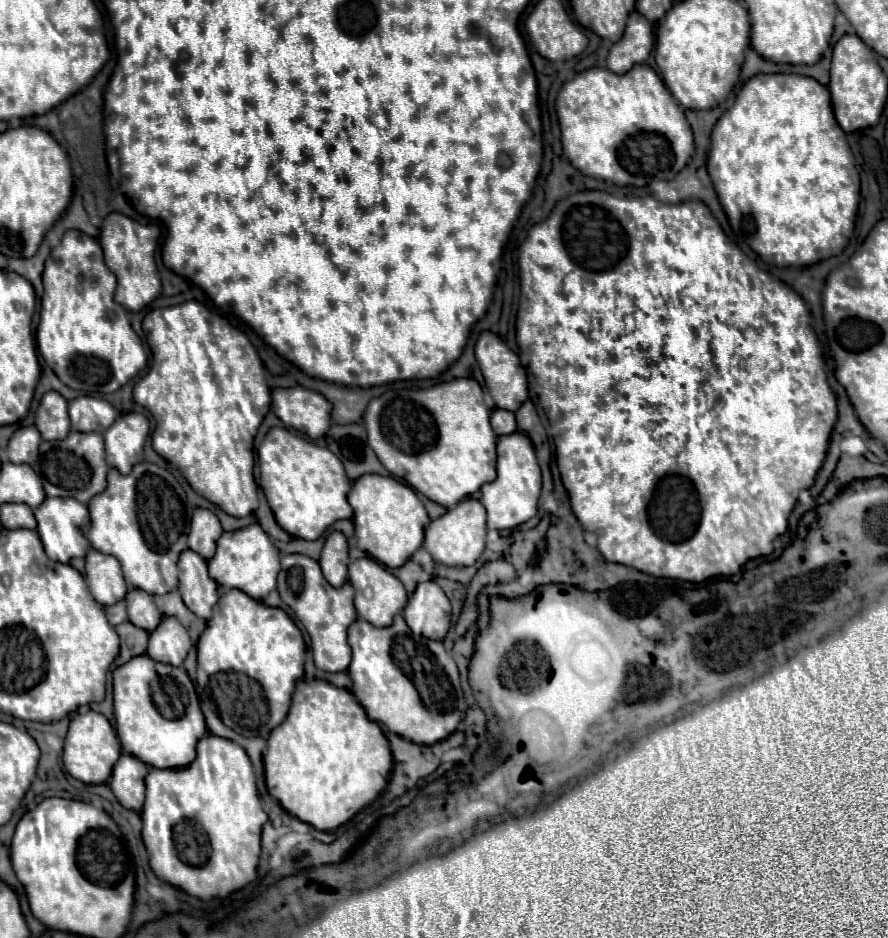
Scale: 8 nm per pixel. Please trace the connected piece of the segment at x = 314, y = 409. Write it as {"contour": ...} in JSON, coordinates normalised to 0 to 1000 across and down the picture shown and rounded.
{"contour":[[[342,413],[309,415],[306,438],[322,455],[333,457],[349,468],[365,466],[374,451],[374,430],[363,419]]]}

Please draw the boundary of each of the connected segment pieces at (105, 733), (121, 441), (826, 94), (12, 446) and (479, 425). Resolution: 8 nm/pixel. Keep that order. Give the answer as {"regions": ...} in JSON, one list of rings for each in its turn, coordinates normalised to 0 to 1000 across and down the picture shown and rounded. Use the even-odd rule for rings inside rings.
{"regions":[[[[99,758],[95,762],[83,762],[79,767],[79,777],[72,790],[72,818],[83,830],[104,837],[119,835],[122,828],[126,826],[126,818],[133,811],[133,807],[135,807],[135,790],[117,762]]],[[[158,440],[135,442],[128,453],[117,462],[119,491],[124,498],[144,506],[153,494],[162,489],[162,470],[167,466],[169,451]]],[[[874,78],[874,80],[849,80],[838,88],[833,99],[829,101],[827,112],[811,125],[802,140],[802,155],[800,155],[800,165],[797,165],[797,187],[804,195],[804,201],[809,206],[809,212],[822,233],[822,240],[827,248],[840,257],[847,268],[851,268],[858,278],[874,283],[874,285],[908,285],[917,283],[923,276],[937,274],[948,270],[953,263],[959,246],[962,246],[962,231],[966,225],[966,214],[968,214],[968,187],[962,178],[962,165],[953,152],[950,140],[946,138],[939,120],[937,120],[937,110],[935,110],[935,97],[923,91],[914,82],[903,82],[903,80],[892,80],[892,78]]],[[[25,455],[20,457],[11,472],[9,472],[9,489],[14,494],[32,494],[36,496],[43,487],[43,474],[45,474],[47,466],[43,462],[41,455]]],[[[509,404],[484,415],[448,417],[441,423],[435,419],[426,425],[419,425],[410,440],[410,455],[414,462],[414,474],[419,474],[428,494],[444,509],[457,513],[468,523],[498,541],[511,541],[532,526],[541,523],[545,515],[559,511],[559,464],[552,455],[552,436],[545,430],[543,413],[534,404]],[[471,434],[475,434],[475,438],[482,438],[482,447],[466,447],[471,442],[464,436],[471,438]]]]}

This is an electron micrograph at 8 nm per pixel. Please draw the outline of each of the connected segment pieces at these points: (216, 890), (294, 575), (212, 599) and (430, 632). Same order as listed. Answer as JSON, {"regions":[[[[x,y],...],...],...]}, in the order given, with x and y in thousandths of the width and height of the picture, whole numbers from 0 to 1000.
{"regions":[[[[234,784],[223,790],[223,807],[216,816],[207,820],[169,820],[164,828],[164,856],[158,871],[159,890],[167,909],[168,922],[178,937],[230,961],[236,961],[241,956],[255,956],[288,937],[288,924],[293,916],[293,890],[297,877],[302,875],[302,869],[297,867],[291,850],[284,813],[277,801],[264,790]]],[[[318,592],[315,598],[318,598],[318,607],[313,615],[313,632],[318,641],[331,651],[336,662],[345,668],[351,681],[351,698],[354,698],[356,711],[372,717],[390,715],[396,705],[394,688],[390,683],[390,673],[401,660],[396,624],[387,622],[381,628],[374,626],[365,617],[358,598],[345,592]]],[[[209,585],[200,594],[200,609],[200,632],[205,634],[205,641],[218,656],[234,662],[245,641],[245,626],[243,619],[239,619],[234,613],[232,598],[223,590]]],[[[490,619],[471,623],[453,654],[464,675],[498,683],[507,671],[508,644]]]]}

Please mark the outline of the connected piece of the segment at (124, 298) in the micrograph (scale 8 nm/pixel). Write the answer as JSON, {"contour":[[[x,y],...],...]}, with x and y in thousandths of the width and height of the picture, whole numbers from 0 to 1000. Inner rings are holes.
{"contour":[[[124,227],[117,233],[117,242],[113,248],[113,261],[117,265],[117,278],[122,283],[122,287],[131,293],[133,297],[133,306],[131,306],[131,323],[135,323],[142,332],[158,332],[162,329],[167,323],[171,323],[180,310],[180,295],[178,295],[178,287],[176,287],[176,278],[173,278],[173,268],[176,268],[176,257],[178,257],[180,244],[178,240],[158,240],[153,236],[149,236],[142,229],[135,227]]]}

